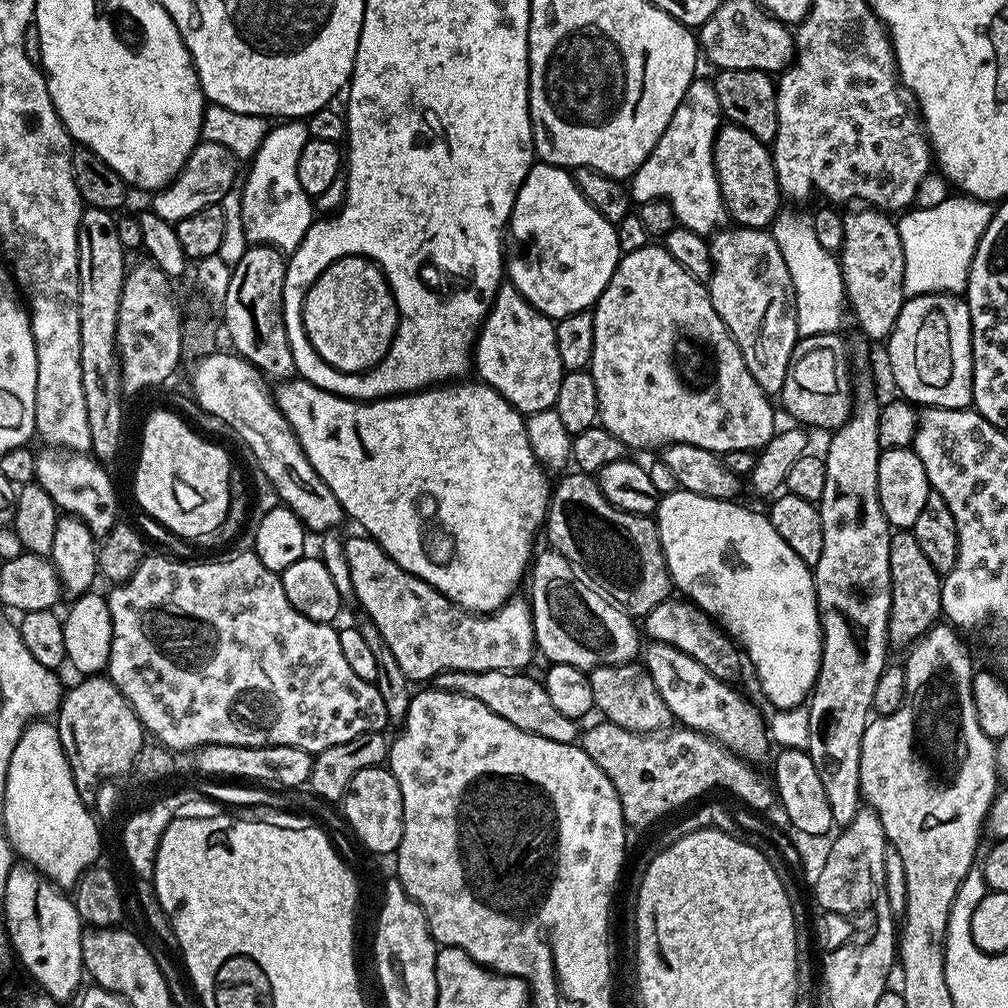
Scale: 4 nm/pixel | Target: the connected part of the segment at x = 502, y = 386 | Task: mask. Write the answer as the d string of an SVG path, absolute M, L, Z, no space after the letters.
M511 282L501 283L488 313L480 321L474 345L474 372L480 375L477 377L483 383L498 390L498 394L502 394L502 398L506 398L506 402L510 402L521 414L556 407L558 386L562 386L565 371L562 358L558 358L558 338L553 317L541 314Z

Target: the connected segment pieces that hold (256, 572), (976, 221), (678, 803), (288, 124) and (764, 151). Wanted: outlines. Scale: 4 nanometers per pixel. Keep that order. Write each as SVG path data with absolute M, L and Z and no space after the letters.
M255 551L240 552L229 560L204 560L201 564L187 564L184 560L171 560L168 556L148 554L138 566L138 570L134 570L132 577L123 584L115 585L111 591L112 593L107 593L106 596L112 623L106 675L130 702L145 733L167 749L171 749L173 753L181 754L180 752L186 751L187 748L199 750L206 744L237 744L243 748L266 748L269 744L277 744L294 746L315 754L330 746L338 746L338 742L350 742L350 738L358 738L358 734L384 732L389 727L386 702L382 702L379 688L373 681L363 680L358 678L358 674L354 674L354 669L342 655L339 631L332 624L314 622L306 618L306 614L298 614L298 610L290 606L286 590L282 590L280 573L271 572L269 568L262 566Z
M952 194L948 199L938 202L938 206L929 208L916 206L899 217L898 227L901 233L916 232L916 272L920 275L919 295L925 296L931 292L960 294L967 289L972 259L978 250L978 242L982 234L986 234L986 226L990 226L993 211L993 205L987 200L976 200L972 196Z
M599 723L585 727L578 744L604 771L606 778L610 778L622 806L624 823L629 829L655 825L661 818L672 814L667 812L680 807L683 809L688 806L683 804L690 803L695 796L711 788L725 788L730 795L737 796L746 807L756 812L764 812L771 804L777 803L778 797L769 777L767 780L759 776L756 773L759 771L748 761L703 732L676 726L671 730L645 734L631 732L617 724Z
M288 118L277 126L269 127L257 152L251 156L248 165L248 177L242 180L241 187L241 218L245 230L245 238L249 245L268 244L279 252L291 254L306 238L310 226L314 223L312 216L313 197L307 196L302 190L302 182L298 182L298 154L302 154L302 146L310 139L307 123L300 118Z
M725 123L716 134L714 166L722 190L725 213L731 219L733 216L736 219L733 221L739 227L771 229L772 223L782 211L782 193L769 145L754 138L750 130L742 130L742 126L737 124Z

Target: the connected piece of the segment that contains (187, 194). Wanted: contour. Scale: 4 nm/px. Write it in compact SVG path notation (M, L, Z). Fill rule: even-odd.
M201 139L196 149L190 154L184 169L167 186L159 189L151 197L153 200L150 211L158 214L158 218L166 218L166 222L175 226L182 218L211 204L221 203L223 196L237 183L236 165L238 165L238 159L226 146Z

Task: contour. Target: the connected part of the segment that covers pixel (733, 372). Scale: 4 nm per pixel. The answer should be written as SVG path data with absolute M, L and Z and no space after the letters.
M649 246L642 250L623 253L620 261L616 263L616 269L606 290L596 299L591 313L594 318L594 354L590 371L594 378L594 386L598 386L598 414L600 415L598 424L599 427L610 430L610 434L614 434L614 438L618 438L629 449L657 448L660 450L669 444L689 444L702 446L717 454L730 450L756 452L765 448L770 438L776 435L778 423L776 424L776 412L772 409L773 401L762 390L762 386L754 382L750 370L746 370L744 355L738 350L722 318L718 318L718 310L714 310L710 302L707 287L690 274L686 274L686 270L682 270L682 266L674 262L672 255L663 246L656 246L656 248Z

